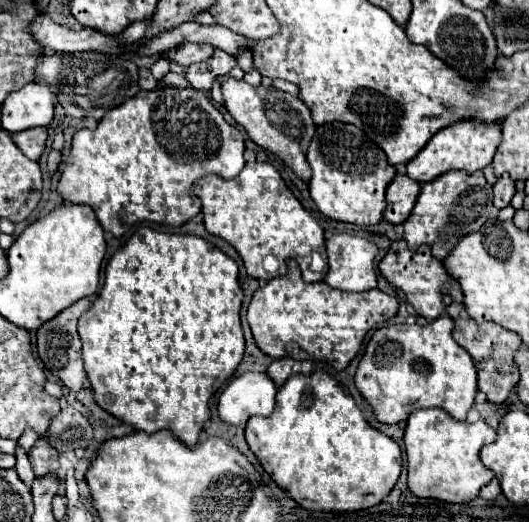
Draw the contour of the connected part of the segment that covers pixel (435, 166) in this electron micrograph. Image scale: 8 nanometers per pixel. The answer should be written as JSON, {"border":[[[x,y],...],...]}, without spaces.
{"border":[[[461,121],[455,123],[451,127],[441,129],[439,133],[435,133],[429,143],[423,147],[423,151],[419,151],[407,165],[405,165],[405,173],[419,181],[419,183],[429,183],[431,179],[437,179],[439,175],[453,171],[453,169],[463,169],[467,173],[475,173],[479,169],[485,169],[495,155],[497,145],[501,143],[501,125],[499,123],[471,123],[471,121]]]}

